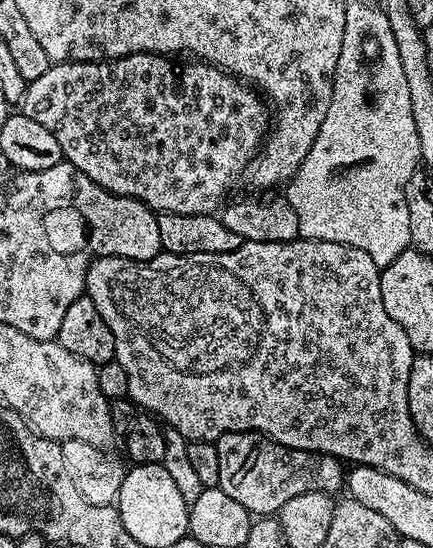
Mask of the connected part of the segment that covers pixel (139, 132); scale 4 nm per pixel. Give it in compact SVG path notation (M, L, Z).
M128 54L125 58L103 62L51 63L46 72L38 76L38 80L29 82L18 103L18 110L19 113L30 116L30 120L42 124L42 128L47 128L54 135L54 140L58 140L58 148L62 148L64 161L74 164L78 172L90 176L94 184L106 188L112 194L138 200L160 214L216 214L225 205L224 197L235 188L236 181L245 177L249 164L259 154L270 129L270 107L249 83L208 62L173 60L163 54Z

